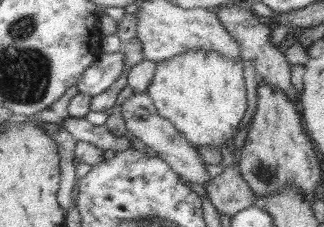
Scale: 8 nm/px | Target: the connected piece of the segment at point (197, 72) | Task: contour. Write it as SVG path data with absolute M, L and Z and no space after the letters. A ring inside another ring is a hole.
M202 49L175 54L172 58L155 63L154 74L146 87L146 92L156 106L158 113L180 133L192 146L211 146L219 150L232 134L238 132L238 122L246 110L246 95L242 64L227 59L216 51Z

